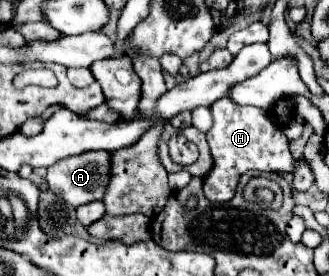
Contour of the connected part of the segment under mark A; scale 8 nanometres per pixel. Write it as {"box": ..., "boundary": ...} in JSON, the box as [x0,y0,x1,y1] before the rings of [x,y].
{"box":[46,152,110,208],"boundary":[[[86,152],[80,156],[68,156],[56,162],[54,166],[50,166],[46,174],[48,188],[54,190],[56,196],[60,196],[64,202],[68,202],[74,208],[100,200],[106,192],[108,180],[110,180],[110,154],[108,152]]]}

